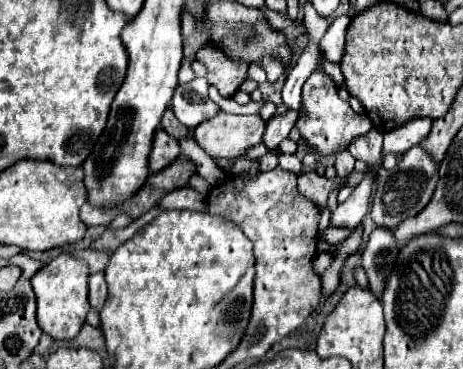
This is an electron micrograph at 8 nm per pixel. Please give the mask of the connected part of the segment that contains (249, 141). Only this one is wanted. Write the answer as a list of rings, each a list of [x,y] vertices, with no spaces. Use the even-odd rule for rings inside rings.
[[[218,112],[212,120],[194,128],[194,140],[216,158],[238,158],[248,148],[262,142],[264,120],[260,116],[240,116]]]

